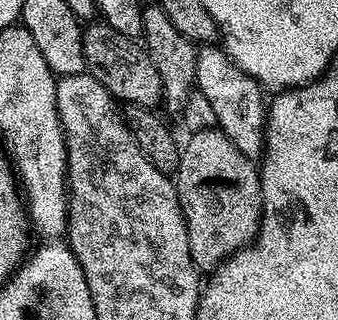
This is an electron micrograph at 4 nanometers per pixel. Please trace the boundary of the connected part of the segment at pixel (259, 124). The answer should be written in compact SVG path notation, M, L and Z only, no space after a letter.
M204 44L197 52L195 68L197 92L209 99L216 115L215 124L228 139L241 151L241 155L252 159L263 156L263 139L267 127L267 108L265 90L259 82L254 81L218 44Z

